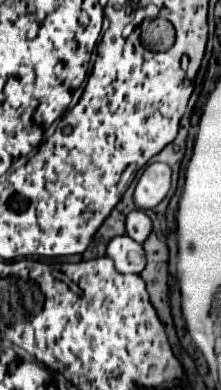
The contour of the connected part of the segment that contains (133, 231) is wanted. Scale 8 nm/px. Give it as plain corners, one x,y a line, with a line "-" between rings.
137,209
127,215
127,235
131,239
135,239
137,243
143,243
151,231
153,231
153,223
145,211

